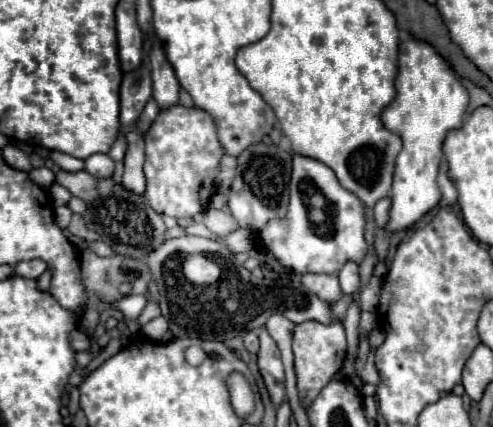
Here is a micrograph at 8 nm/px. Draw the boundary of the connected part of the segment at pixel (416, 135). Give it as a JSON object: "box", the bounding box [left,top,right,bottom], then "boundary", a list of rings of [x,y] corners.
{"box":[382,37,468,231],"boundary":[[[414,37],[400,43],[396,91],[396,99],[382,113],[384,125],[404,141],[404,147],[396,157],[388,231],[406,229],[438,205],[442,193],[436,177],[442,161],[442,143],[450,129],[462,127],[462,117],[468,107],[468,91],[456,71],[430,43]]]}

